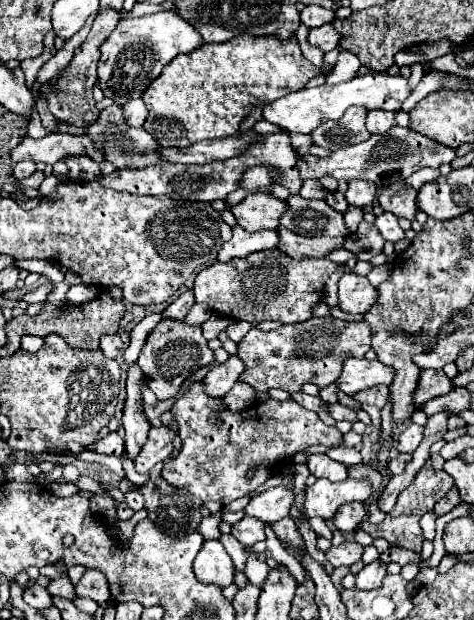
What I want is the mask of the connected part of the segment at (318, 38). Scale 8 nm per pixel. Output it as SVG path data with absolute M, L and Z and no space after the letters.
M323 25L323 27L317 27L317 29L309 29L309 37L307 41L313 45L313 47L319 47L323 53L331 51L337 47L339 43L339 33L333 29L333 25Z

